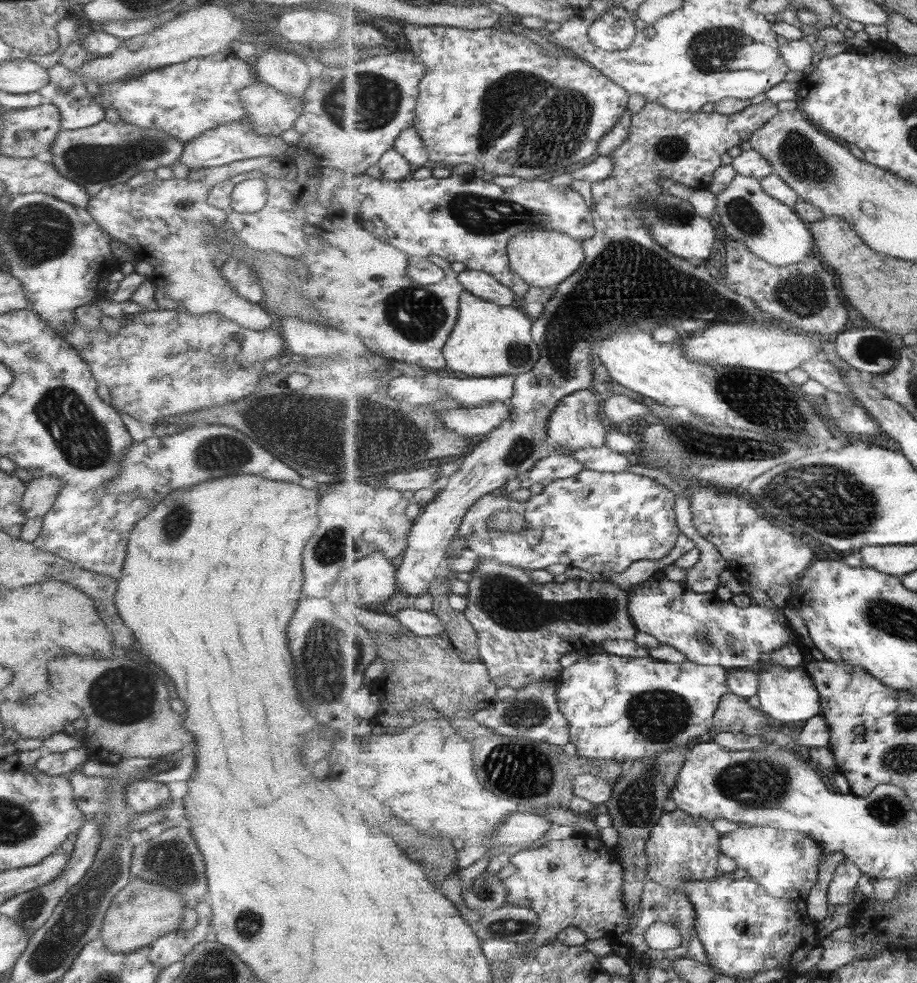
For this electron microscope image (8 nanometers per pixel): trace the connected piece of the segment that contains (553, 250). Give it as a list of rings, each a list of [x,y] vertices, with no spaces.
[[[540,226],[527,228],[521,234],[514,236],[508,244],[510,265],[531,287],[558,287],[571,275],[575,275],[586,259],[583,250],[583,240],[571,238],[571,235],[553,230],[545,230]]]

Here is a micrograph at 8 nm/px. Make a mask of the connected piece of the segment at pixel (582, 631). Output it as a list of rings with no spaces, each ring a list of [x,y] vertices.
[[[479,558],[479,564],[476,569],[471,572],[472,577],[468,583],[468,593],[466,594],[468,605],[464,610],[464,615],[467,616],[467,620],[471,621],[473,627],[475,627],[477,636],[479,639],[479,655],[483,659],[483,662],[490,669],[491,678],[494,683],[498,685],[498,688],[504,686],[512,686],[513,688],[525,688],[532,682],[548,682],[556,681],[560,678],[561,673],[564,671],[564,666],[561,664],[561,657],[568,652],[576,649],[577,646],[583,645],[603,645],[607,640],[619,640],[619,641],[633,641],[639,629],[635,627],[634,620],[630,615],[630,608],[628,600],[630,599],[630,590],[619,588],[619,585],[613,584],[610,580],[599,581],[594,580],[588,582],[582,579],[568,579],[563,583],[550,582],[549,584],[539,584],[537,581],[533,581],[530,572],[527,569],[515,566],[503,564],[501,561]]]

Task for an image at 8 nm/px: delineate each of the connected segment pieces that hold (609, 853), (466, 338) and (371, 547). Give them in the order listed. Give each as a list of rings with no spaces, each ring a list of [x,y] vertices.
[[[583,834],[567,840],[553,839],[541,847],[523,849],[511,858],[516,871],[502,880],[509,891],[507,904],[530,908],[539,915],[535,936],[524,942],[528,950],[549,944],[570,926],[581,929],[591,940],[606,938],[613,942],[633,924],[625,905],[622,888],[626,871],[619,854],[611,847],[603,848],[603,852],[593,850],[589,839]]]
[[[463,291],[458,323],[443,349],[449,372],[459,376],[516,378],[530,372],[541,358],[541,348],[532,335],[533,324],[520,305],[506,307]]]
[[[366,480],[344,481],[320,488],[316,504],[318,523],[305,543],[301,553],[303,582],[301,596],[307,598],[326,597],[331,590],[338,572],[348,562],[355,564],[370,554],[381,550],[389,560],[399,563],[408,547],[408,536],[415,520],[405,514],[411,500],[403,498],[403,494],[395,489],[380,489]]]

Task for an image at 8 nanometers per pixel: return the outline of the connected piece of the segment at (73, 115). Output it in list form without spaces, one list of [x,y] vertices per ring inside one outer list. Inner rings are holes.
[[[56,63],[46,68],[47,84],[37,92],[45,103],[54,104],[60,114],[60,130],[77,130],[93,126],[93,123],[103,119],[104,108],[94,103],[93,97],[87,93],[83,81]]]

